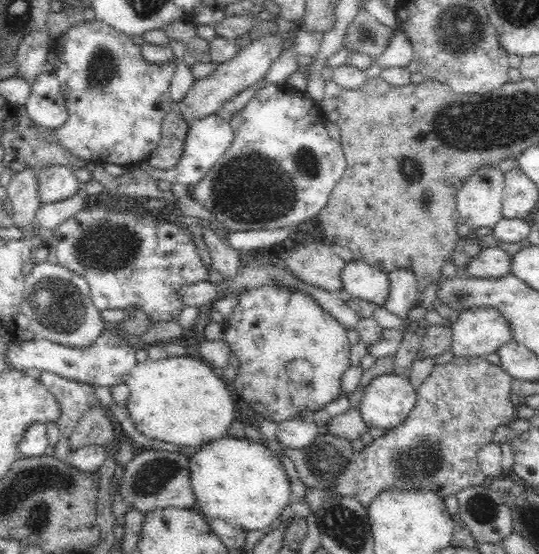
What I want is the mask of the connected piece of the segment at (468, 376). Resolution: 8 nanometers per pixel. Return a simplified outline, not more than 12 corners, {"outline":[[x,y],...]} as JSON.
{"outline":[[485,357],[435,364],[413,409],[326,495],[445,498],[486,483],[477,451],[516,418]]}

